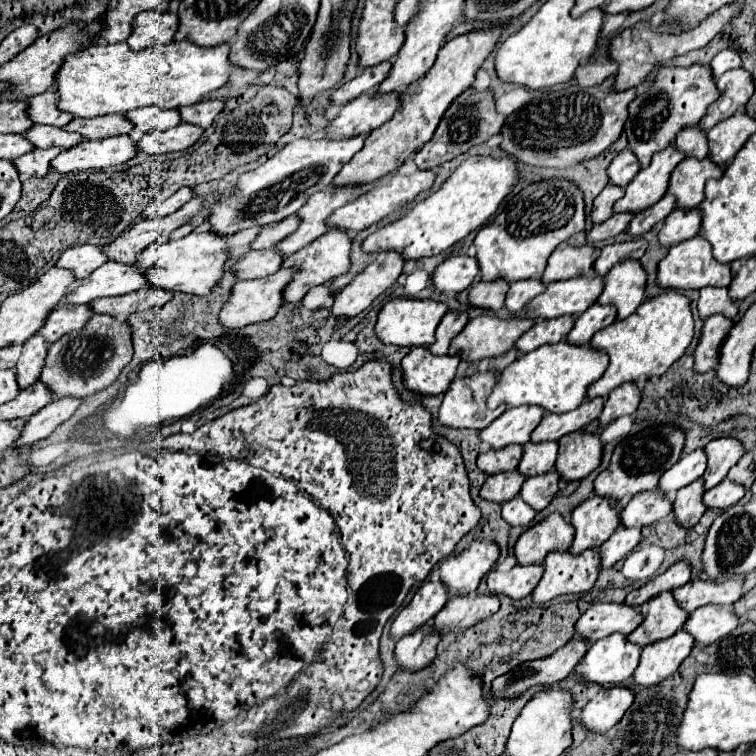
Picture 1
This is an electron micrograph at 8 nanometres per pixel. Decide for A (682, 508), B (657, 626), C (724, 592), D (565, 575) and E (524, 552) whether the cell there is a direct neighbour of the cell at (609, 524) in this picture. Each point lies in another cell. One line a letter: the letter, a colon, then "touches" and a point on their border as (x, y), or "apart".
A: apart
B: apart
C: apart
D: touches (582, 551)
E: touches (574, 534)

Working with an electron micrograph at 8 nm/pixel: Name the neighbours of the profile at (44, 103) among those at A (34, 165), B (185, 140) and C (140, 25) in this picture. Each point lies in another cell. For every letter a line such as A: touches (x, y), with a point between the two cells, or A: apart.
A: apart
B: apart
C: apart

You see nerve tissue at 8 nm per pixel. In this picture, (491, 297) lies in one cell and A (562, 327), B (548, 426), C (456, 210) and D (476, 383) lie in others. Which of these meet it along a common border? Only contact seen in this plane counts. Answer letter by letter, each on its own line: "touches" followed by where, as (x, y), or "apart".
A: apart
B: apart
C: apart
D: apart

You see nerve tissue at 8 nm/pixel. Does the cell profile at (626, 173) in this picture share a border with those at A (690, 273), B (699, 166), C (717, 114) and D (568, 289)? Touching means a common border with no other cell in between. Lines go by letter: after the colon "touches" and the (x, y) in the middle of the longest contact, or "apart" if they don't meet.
A: apart
B: apart
C: apart
D: apart

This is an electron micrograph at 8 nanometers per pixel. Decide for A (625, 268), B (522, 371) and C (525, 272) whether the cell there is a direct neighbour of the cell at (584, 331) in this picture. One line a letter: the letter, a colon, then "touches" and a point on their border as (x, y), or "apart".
A: touches (612, 306)
B: touches (575, 343)
C: apart

